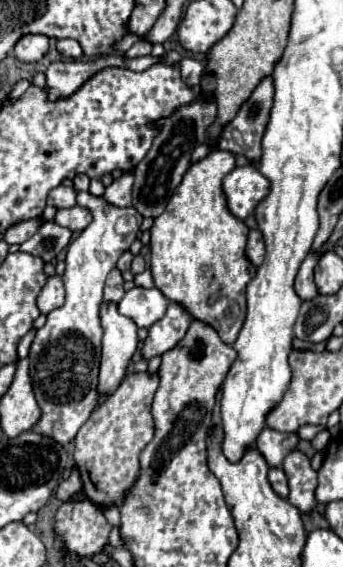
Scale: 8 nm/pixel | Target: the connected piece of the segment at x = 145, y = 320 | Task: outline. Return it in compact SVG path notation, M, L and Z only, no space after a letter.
M133 287L117 303L119 313L133 319L137 327L151 327L165 315L167 305L169 299L157 287Z

